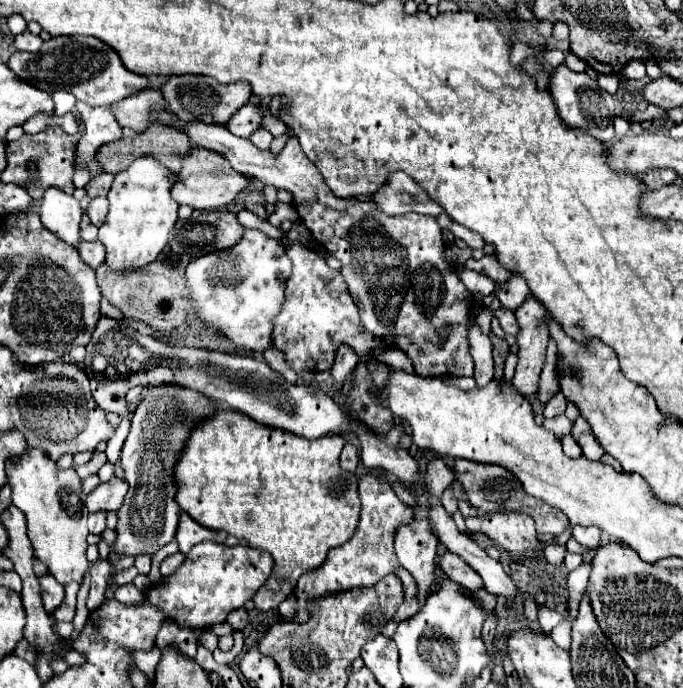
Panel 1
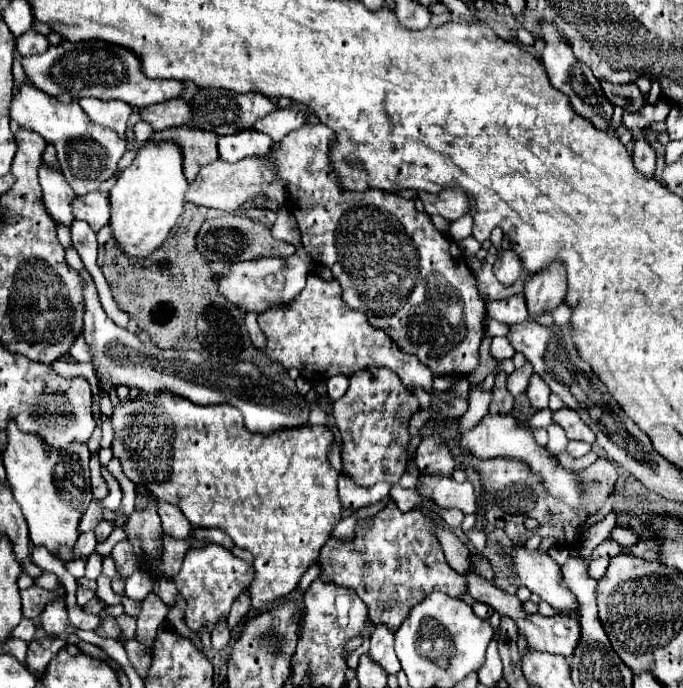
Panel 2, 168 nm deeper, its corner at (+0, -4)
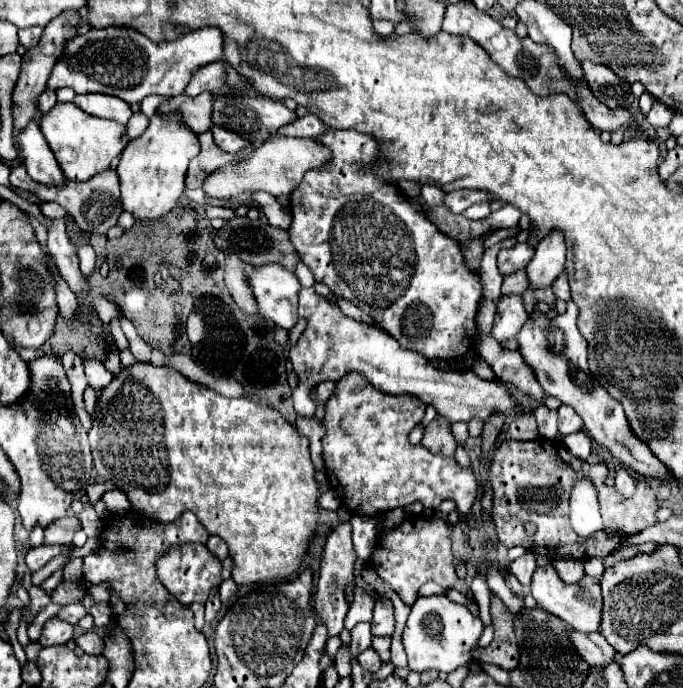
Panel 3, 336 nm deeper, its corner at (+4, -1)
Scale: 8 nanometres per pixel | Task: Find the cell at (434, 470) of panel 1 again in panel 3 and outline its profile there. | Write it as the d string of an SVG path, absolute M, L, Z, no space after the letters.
M436 415L430 425L424 429L422 445L430 449L432 453L442 453L442 455L454 455L456 449L456 439L452 435L452 423L446 421L446 417Z

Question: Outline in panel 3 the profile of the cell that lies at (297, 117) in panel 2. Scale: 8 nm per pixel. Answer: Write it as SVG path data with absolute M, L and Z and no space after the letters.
M308 113L306 117L296 119L292 125L286 125L284 129L280 129L280 135L290 135L290 137L318 137L324 135L326 131L330 131L330 127L326 123L322 123L318 117L314 117L312 113Z

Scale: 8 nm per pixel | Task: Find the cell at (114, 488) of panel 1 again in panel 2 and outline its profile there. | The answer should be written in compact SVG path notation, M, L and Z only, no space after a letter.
M92 500L90 506L88 506L88 512L82 516L80 520L80 532L86 532L86 530L92 530L100 520L102 520L102 500Z

